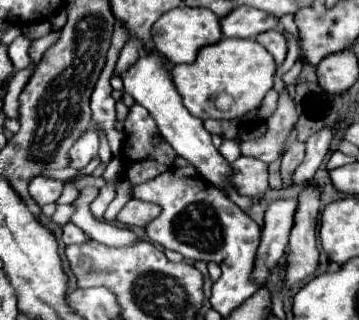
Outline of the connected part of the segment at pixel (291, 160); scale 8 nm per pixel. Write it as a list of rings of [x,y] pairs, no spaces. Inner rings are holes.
[[[294,141],[294,143],[288,147],[288,151],[284,153],[284,157],[282,157],[282,179],[284,179],[286,185],[290,183],[292,171],[294,171],[294,169],[300,165],[300,161],[304,159],[304,153],[306,153],[306,147],[304,147],[304,143],[300,143],[300,141]]]

